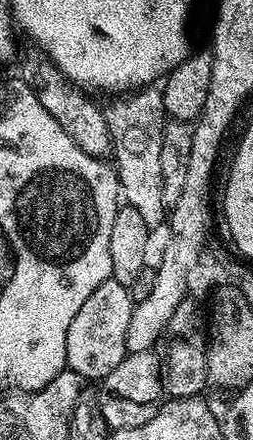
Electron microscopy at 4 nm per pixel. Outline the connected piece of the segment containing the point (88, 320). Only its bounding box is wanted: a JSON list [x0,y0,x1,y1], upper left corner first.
[66,277,133,382]

